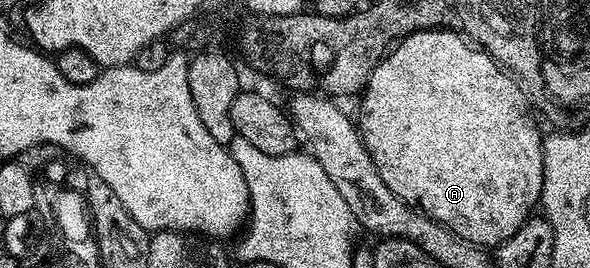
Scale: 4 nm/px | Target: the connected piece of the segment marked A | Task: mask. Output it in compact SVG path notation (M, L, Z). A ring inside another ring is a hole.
M430 28L428 32L412 31L398 41L380 60L369 78L367 87L361 93L361 99L363 99L363 105L359 108L359 116L357 115L359 134L377 166L377 174L381 174L381 182L385 182L385 186L389 186L389 190L393 190L393 194L397 198L401 198L412 208L424 212L438 224L443 224L449 230L453 230L461 238L480 246L498 246L505 243L531 219L540 203L539 195L543 189L543 141L545 136L544 133L539 133L539 128L535 125L536 117L533 115L532 105L519 81L510 72L504 70L482 48L468 42L454 30Z

